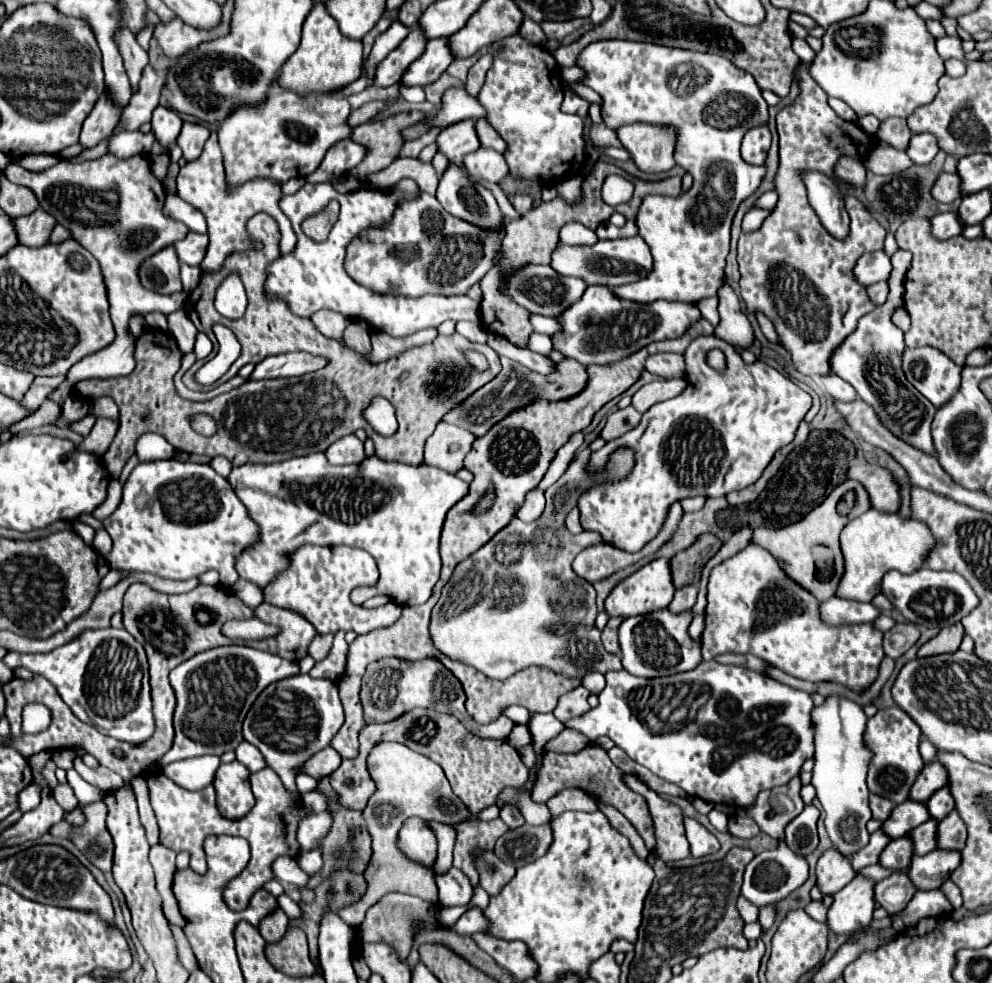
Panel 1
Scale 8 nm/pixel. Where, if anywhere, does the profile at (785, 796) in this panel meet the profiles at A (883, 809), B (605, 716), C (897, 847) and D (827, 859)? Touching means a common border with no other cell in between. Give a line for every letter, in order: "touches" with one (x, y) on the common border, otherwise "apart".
A: apart
B: touches (767, 789)
C: apart
D: apart

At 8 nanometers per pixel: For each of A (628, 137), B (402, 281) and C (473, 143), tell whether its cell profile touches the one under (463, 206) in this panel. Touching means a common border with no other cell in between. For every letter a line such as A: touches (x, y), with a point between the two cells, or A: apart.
A: apart
B: touches (464, 219)
C: touches (456, 164)

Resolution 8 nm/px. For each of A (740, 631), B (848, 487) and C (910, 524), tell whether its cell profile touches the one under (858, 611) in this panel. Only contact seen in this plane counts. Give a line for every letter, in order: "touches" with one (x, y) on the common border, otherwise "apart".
A: touches (839, 624)
B: touches (828, 598)
C: touches (853, 599)

